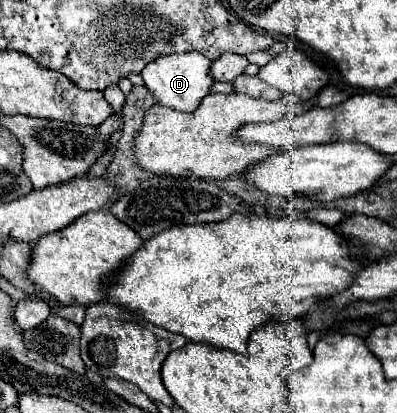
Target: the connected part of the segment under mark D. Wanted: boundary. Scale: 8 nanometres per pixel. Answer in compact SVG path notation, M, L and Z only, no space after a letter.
M195 51L163 55L145 67L141 77L145 81L145 87L151 89L151 93L155 93L155 99L159 105L165 105L177 111L187 111L187 113L199 107L199 103L203 101L205 95L211 93L211 87L215 83L211 77L211 61L205 55Z

